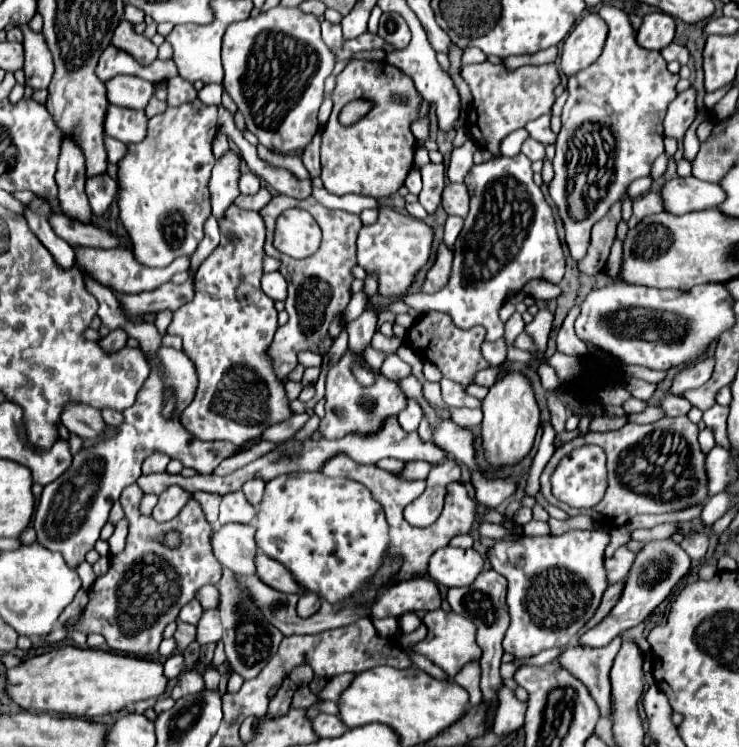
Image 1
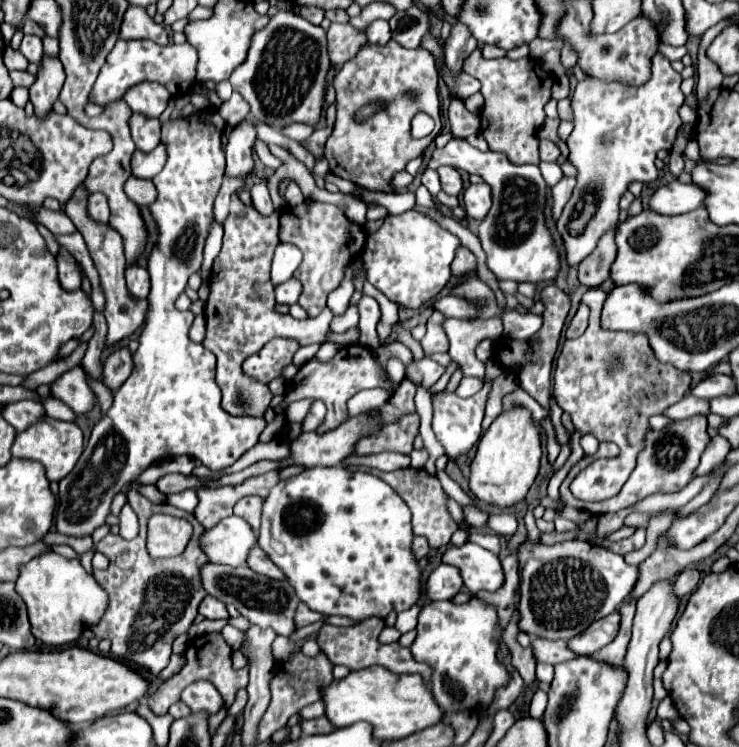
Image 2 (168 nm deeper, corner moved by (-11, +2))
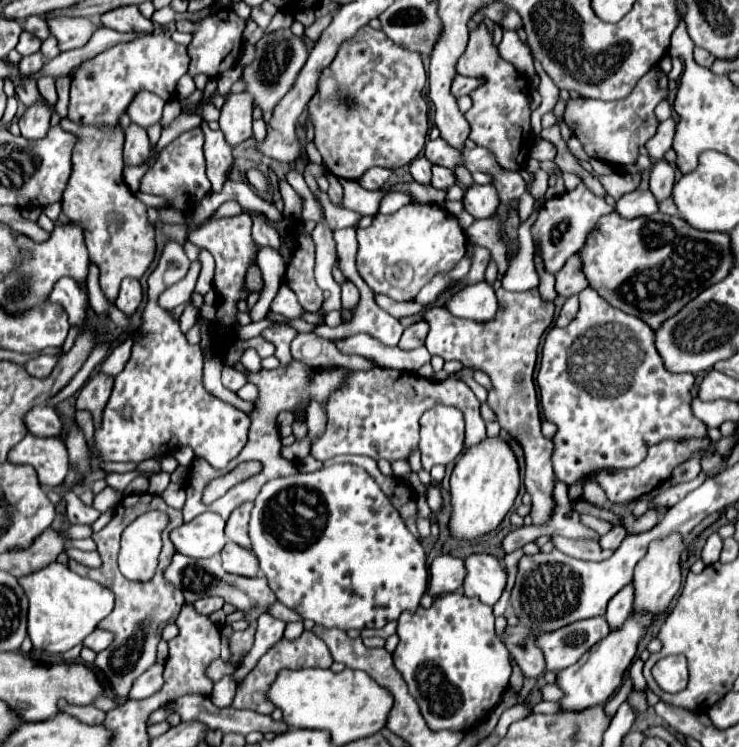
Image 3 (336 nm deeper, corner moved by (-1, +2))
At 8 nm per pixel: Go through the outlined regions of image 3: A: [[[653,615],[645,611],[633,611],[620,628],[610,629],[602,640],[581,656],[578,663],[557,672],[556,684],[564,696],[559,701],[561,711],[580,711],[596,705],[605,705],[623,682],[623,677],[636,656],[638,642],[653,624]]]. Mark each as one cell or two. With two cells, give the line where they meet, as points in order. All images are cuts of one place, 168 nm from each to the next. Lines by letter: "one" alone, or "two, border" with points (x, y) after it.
A: one

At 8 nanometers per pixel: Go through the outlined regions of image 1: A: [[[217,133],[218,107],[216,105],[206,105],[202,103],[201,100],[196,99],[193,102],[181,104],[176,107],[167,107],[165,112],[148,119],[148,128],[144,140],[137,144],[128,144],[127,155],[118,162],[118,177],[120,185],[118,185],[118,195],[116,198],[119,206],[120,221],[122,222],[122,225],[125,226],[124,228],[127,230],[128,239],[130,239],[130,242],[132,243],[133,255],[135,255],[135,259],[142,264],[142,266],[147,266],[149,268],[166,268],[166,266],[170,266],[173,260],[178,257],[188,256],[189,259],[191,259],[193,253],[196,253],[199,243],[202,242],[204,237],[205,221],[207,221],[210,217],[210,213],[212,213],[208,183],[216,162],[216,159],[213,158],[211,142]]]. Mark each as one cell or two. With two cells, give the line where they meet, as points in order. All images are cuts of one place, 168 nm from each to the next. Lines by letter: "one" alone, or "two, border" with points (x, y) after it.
A: one

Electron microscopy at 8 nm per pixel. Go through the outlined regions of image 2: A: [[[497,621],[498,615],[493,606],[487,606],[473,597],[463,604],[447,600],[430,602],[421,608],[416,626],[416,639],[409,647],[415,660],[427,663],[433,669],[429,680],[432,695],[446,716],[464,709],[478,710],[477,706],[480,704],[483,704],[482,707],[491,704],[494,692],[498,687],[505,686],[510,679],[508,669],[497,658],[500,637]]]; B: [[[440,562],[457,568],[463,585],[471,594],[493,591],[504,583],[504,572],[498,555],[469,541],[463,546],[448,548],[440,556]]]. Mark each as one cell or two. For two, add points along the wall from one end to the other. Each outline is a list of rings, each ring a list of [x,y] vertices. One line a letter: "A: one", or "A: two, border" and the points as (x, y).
A: one
B: one

